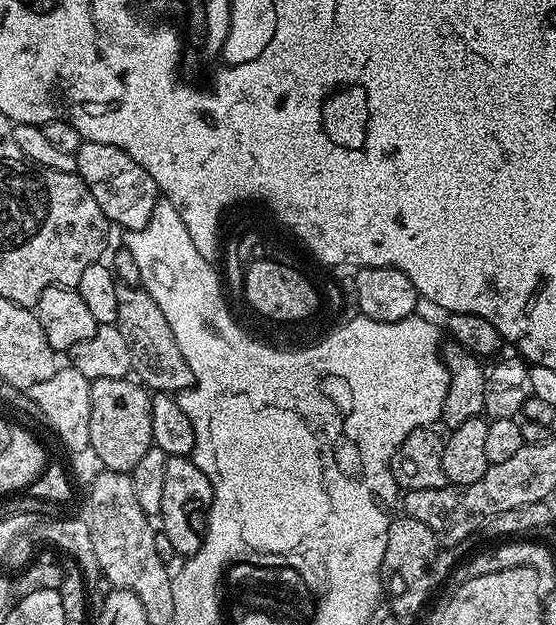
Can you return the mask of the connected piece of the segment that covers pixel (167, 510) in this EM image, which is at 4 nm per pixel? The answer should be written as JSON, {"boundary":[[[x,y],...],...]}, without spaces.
{"boundary":[[[167,457],[164,467],[164,493],[160,495],[160,531],[168,537],[179,558],[190,557],[202,546],[206,514],[212,503],[212,483],[190,457]]]}

